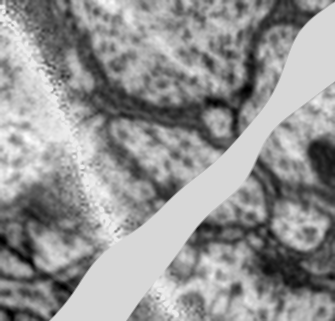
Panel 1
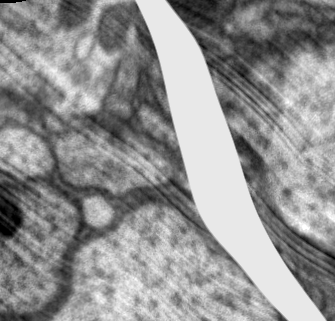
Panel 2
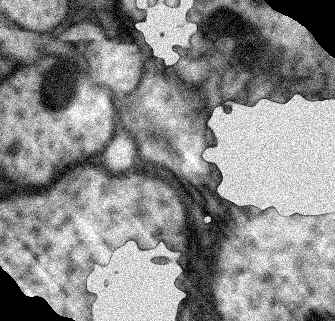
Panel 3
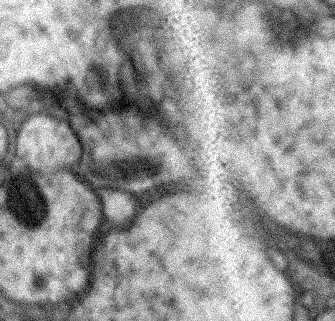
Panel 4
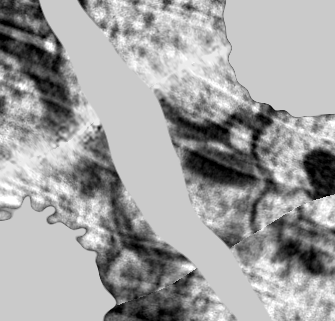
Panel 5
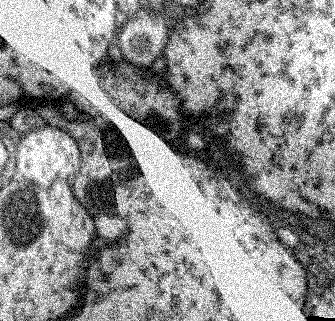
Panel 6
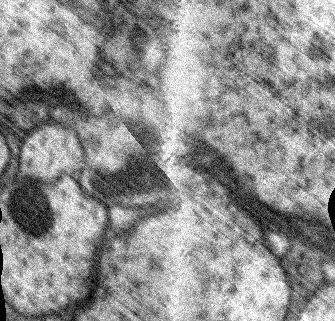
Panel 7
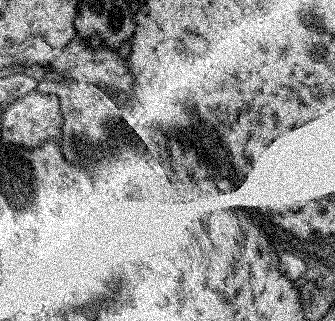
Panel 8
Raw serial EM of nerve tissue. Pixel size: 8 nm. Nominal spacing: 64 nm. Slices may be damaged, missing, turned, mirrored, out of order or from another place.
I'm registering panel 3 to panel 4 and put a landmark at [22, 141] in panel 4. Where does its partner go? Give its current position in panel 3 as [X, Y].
[69, 32]

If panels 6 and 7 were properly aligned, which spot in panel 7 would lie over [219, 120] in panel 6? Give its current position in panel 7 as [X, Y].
[205, 128]

